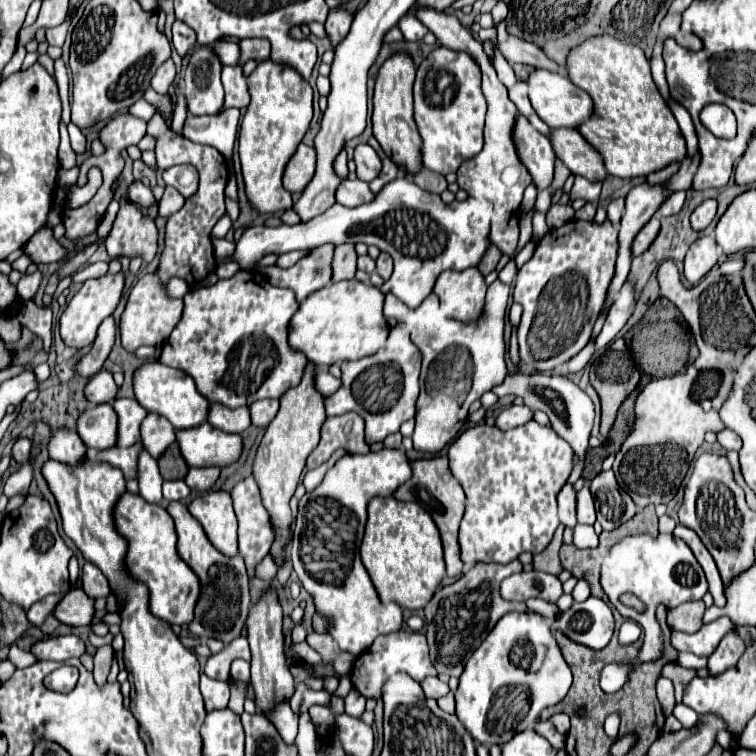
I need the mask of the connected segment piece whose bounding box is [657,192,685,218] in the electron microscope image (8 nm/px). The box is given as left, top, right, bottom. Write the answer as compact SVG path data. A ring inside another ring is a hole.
M675 192L675 194L671 194L671 198L665 200L663 208L659 208L657 216L661 218L661 216L673 216L673 214L677 214L677 212L681 210L683 202L685 202L685 192Z

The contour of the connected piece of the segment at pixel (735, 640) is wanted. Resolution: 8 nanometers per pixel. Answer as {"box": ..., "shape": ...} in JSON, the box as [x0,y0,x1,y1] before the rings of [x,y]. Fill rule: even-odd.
{"box":[707,630,747,674],"shape":[[[735,630],[727,632],[727,636],[723,636],[723,640],[719,642],[717,650],[709,656],[707,668],[711,670],[711,674],[721,674],[727,668],[733,668],[741,658],[741,654],[745,652],[745,648],[747,648],[745,642],[739,638]]]}

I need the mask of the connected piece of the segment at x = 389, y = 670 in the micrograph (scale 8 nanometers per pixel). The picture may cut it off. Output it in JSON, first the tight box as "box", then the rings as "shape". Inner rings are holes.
{"box":[353,630,437,698],"shape":[[[399,630],[399,632],[391,632],[387,636],[379,636],[375,640],[375,644],[371,644],[371,648],[367,652],[363,652],[353,666],[353,686],[365,696],[365,698],[381,698],[381,686],[383,682],[395,674],[395,672],[407,672],[413,680],[421,682],[425,676],[437,676],[435,668],[429,660],[429,646],[425,640],[425,634],[421,632],[413,632],[413,630]]]}

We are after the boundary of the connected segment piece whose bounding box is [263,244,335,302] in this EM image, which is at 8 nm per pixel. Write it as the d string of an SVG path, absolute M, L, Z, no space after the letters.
M323 244L315 250L311 250L295 266L291 266L291 268L267 266L263 270L263 274L271 284L293 290L297 302L301 302L311 292L315 292L315 290L319 290L331 282L333 250L335 250L333 244Z

